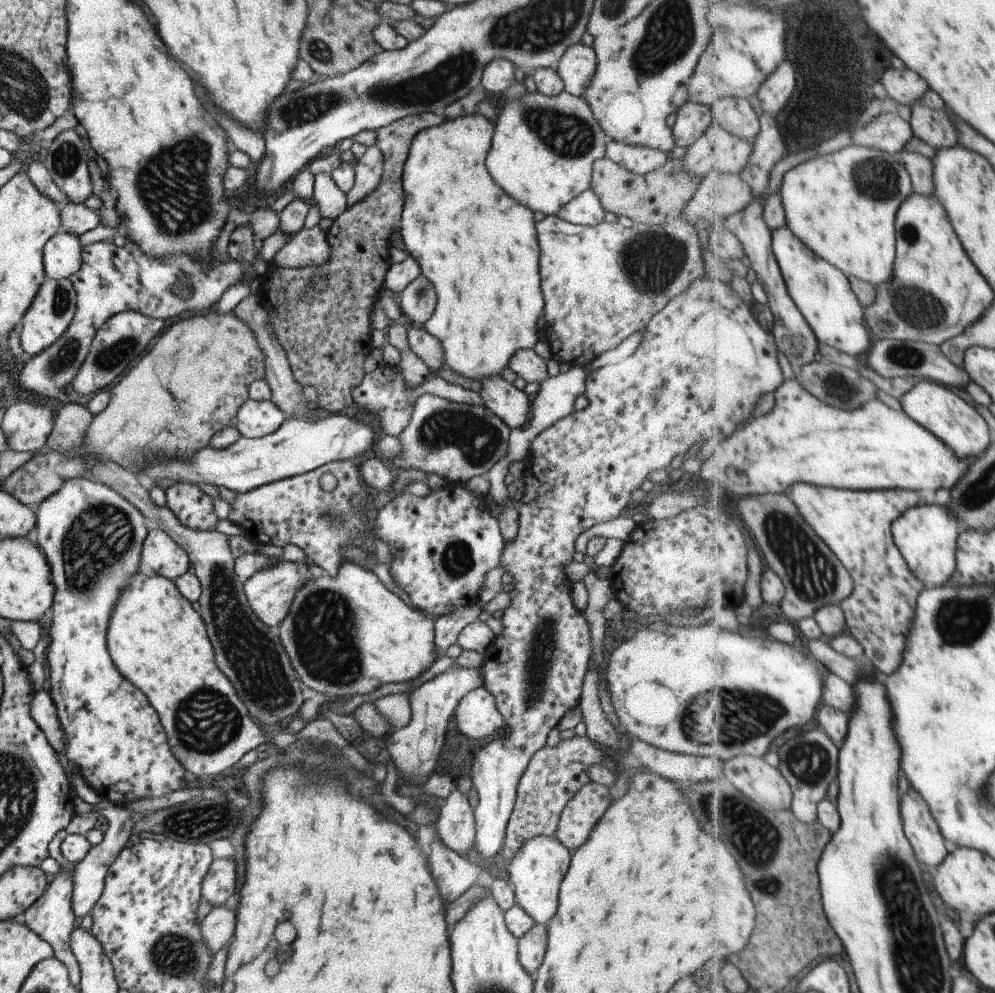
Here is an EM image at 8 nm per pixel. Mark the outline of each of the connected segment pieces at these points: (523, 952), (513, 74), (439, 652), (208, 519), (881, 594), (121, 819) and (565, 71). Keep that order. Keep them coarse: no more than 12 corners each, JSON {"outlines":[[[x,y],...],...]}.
{"outlines":[[[546,926],[516,939],[519,964],[533,976],[547,948]],[[505,58],[481,72],[480,88],[500,96],[520,72]],[[474,604],[436,617],[435,656],[456,644],[459,631],[477,620]],[[173,482],[165,508],[189,530],[215,531],[219,518],[197,485]],[[797,484],[791,498],[853,576],[847,632],[883,677],[926,585],[892,524],[912,490]],[[99,800],[102,841],[71,872],[71,910],[79,921],[101,894],[107,869],[147,812]],[[565,48],[554,68],[564,90],[581,97],[595,72],[594,50]]]}

